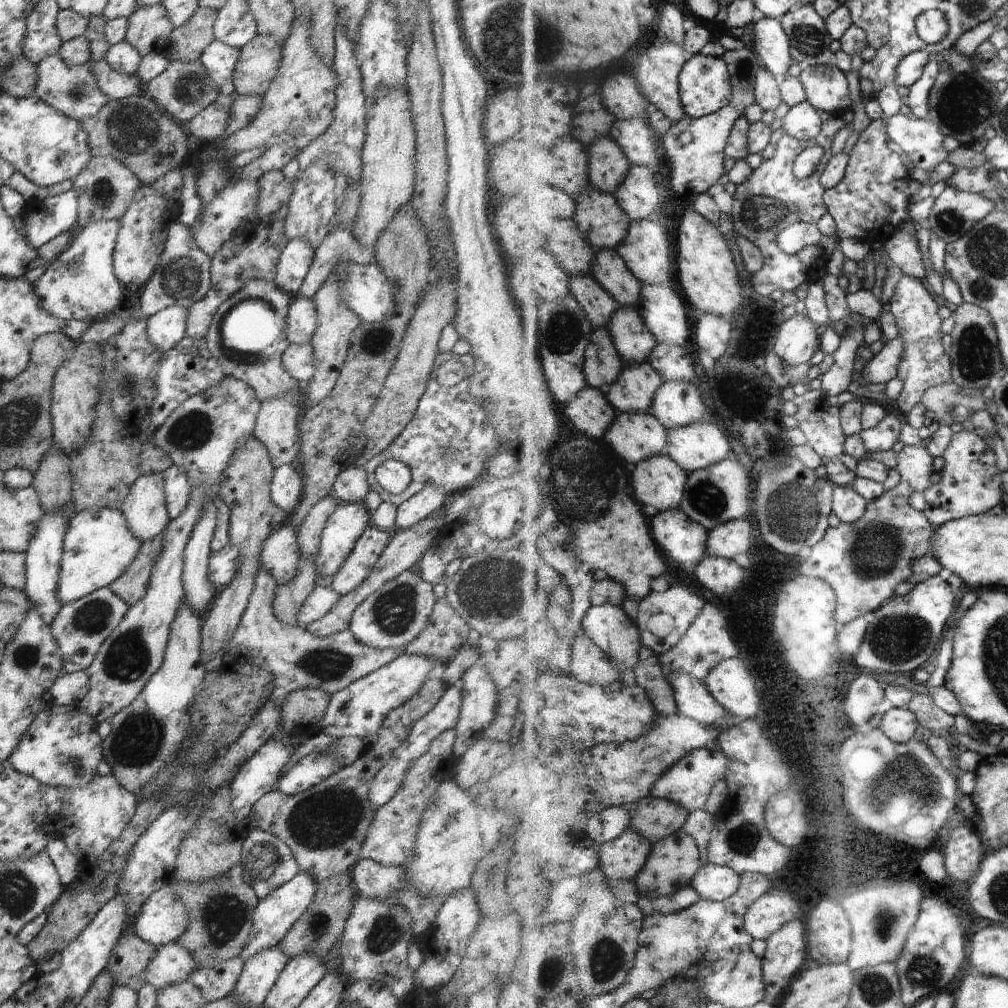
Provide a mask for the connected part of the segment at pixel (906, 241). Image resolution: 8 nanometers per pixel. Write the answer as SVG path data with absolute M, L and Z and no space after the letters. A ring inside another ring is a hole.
M898 231L894 238L883 243L891 259L904 270L906 275L926 279L928 276L926 261L922 257L920 242L914 234L908 231Z

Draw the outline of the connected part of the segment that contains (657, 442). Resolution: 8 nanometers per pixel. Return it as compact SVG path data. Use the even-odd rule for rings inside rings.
M652 411L619 413L604 441L628 463L638 465L669 454L670 431Z

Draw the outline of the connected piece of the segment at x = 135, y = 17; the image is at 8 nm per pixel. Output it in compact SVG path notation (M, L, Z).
M162 4L142 6L128 18L126 42L130 42L143 57L152 52L161 52L174 26L166 16Z

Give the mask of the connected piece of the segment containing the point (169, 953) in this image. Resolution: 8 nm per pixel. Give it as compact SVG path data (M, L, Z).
M170 942L156 947L156 954L146 966L146 974L142 974L142 978L146 985L162 990L170 984L189 981L196 965L196 960L183 946Z

